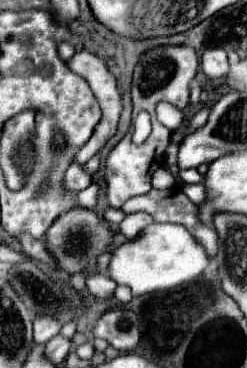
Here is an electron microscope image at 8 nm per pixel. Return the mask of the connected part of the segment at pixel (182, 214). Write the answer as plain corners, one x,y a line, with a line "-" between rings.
180,187
172,189
152,189
144,195
132,197
122,205
122,211
136,213
146,211
154,217
154,221
164,223
180,223
184,225
206,249
210,257
216,257
218,251
218,233
210,223
202,223
198,219
198,207
188,201

